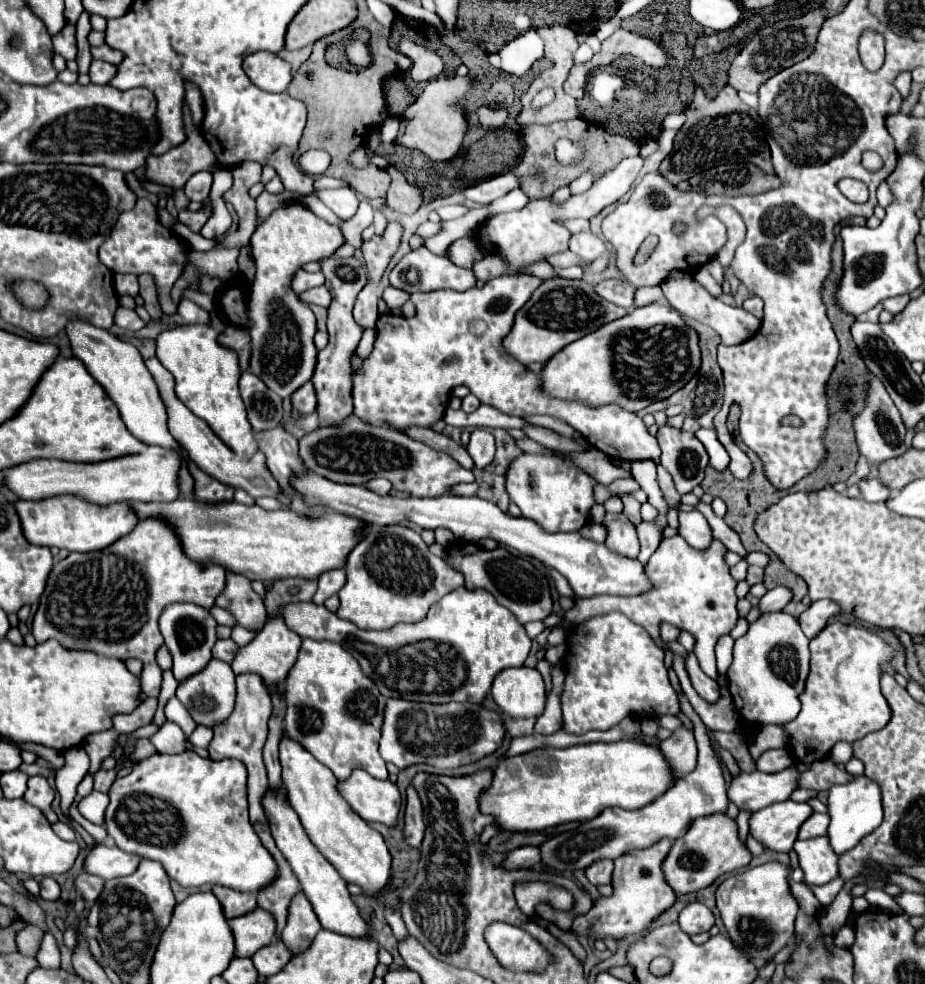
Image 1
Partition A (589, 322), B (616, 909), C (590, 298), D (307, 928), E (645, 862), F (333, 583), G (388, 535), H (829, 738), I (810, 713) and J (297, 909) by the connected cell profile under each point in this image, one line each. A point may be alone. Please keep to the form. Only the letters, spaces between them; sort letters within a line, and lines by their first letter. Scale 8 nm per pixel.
A C
B E
D J
F
G
H I

